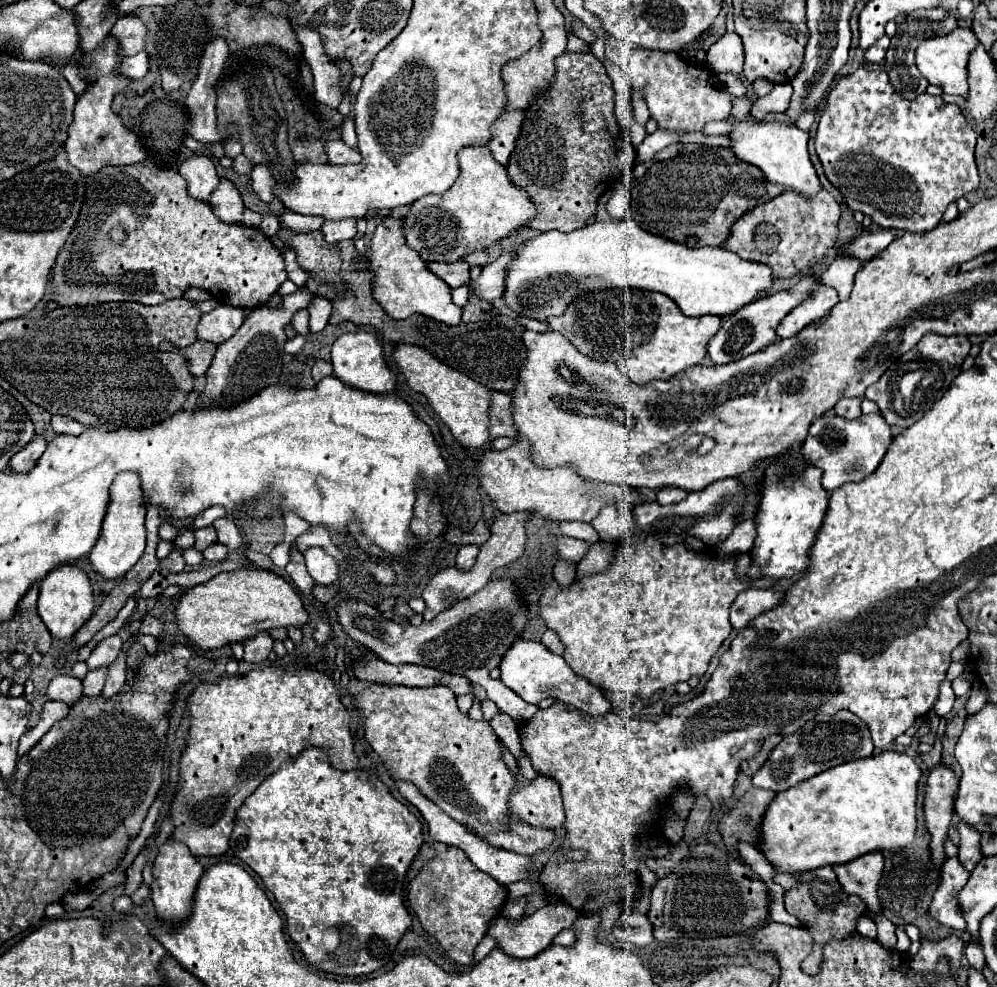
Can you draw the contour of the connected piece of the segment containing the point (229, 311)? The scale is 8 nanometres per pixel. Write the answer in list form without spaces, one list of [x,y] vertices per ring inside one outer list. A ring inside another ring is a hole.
[[[218,305],[214,311],[204,313],[196,333],[198,341],[210,341],[210,343],[224,343],[228,341],[244,323],[244,311],[228,305]]]

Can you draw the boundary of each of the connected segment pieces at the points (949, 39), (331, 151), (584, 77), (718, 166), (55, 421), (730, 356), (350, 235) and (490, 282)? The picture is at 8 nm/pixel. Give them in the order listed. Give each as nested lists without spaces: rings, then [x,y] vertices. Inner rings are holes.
[[[956,27],[956,31],[950,31],[948,35],[940,35],[938,39],[926,39],[920,43],[916,49],[916,65],[920,73],[932,83],[944,89],[944,93],[954,93],[954,95],[966,95],[968,93],[968,83],[966,83],[966,65],[968,65],[968,55],[976,47],[978,39],[972,35],[968,27]]]
[[[342,139],[328,141],[324,151],[326,151],[326,157],[328,157],[330,165],[350,165],[350,163],[360,163],[362,161],[360,153],[350,149]]]
[[[566,51],[564,55],[560,55],[560,59],[556,59],[556,79],[552,79],[552,87],[548,87],[548,91],[538,91],[536,99],[532,99],[532,107],[528,107],[526,111],[516,149],[510,155],[506,171],[510,181],[524,189],[530,201],[536,205],[536,217],[528,221],[530,229],[560,229],[572,233],[584,227],[594,217],[600,195],[604,195],[604,191],[612,185],[614,179],[624,173],[624,169],[632,167],[634,159],[636,149],[632,147],[628,135],[616,123],[614,87],[610,77],[606,75],[604,65],[588,51]],[[576,99],[580,99],[582,103],[576,105]]]
[[[690,145],[680,157],[648,165],[644,177],[632,187],[630,215],[638,227],[652,235],[688,247],[716,247],[728,239],[730,225],[736,217],[784,191],[786,187],[768,183],[758,167],[736,159],[730,149]]]
[[[52,415],[50,419],[50,427],[56,431],[56,433],[70,433],[70,435],[80,435],[86,427],[76,423],[74,419],[68,419],[66,415]]]
[[[814,273],[804,275],[796,281],[796,285],[792,285],[790,289],[778,291],[774,295],[766,295],[762,299],[756,299],[752,303],[748,303],[746,307],[742,307],[740,311],[728,315],[722,321],[720,331],[710,339],[708,343],[708,355],[716,365],[726,365],[732,361],[738,361],[742,357],[748,357],[768,345],[772,345],[776,341],[776,327],[780,325],[780,321],[784,319],[784,315],[788,315],[788,311],[792,311],[796,305],[800,305],[804,299],[808,299],[814,291],[814,287],[822,285],[820,277],[816,277]]]
[[[342,219],[342,221],[326,221],[322,225],[322,233],[324,239],[332,245],[346,241],[346,239],[354,239],[356,237],[356,219]]]
[[[510,253],[500,255],[496,261],[492,261],[490,265],[486,265],[480,273],[480,277],[468,279],[466,287],[474,291],[474,295],[480,295],[480,299],[484,301],[492,301],[496,297],[502,297],[504,293],[504,269],[508,265]]]

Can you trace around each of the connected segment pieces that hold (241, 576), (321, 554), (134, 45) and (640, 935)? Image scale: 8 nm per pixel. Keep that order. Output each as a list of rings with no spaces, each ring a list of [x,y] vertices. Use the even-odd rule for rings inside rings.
[[[242,565],[230,573],[214,575],[206,583],[182,593],[176,605],[176,623],[180,631],[200,649],[218,649],[272,627],[302,627],[306,621],[308,613],[292,585],[280,575],[254,565]]]
[[[310,547],[302,555],[304,555],[304,563],[310,577],[318,585],[330,585],[338,579],[338,565],[330,555],[326,555],[322,547]]]
[[[122,17],[116,21],[116,25],[110,31],[112,37],[120,43],[120,55],[136,55],[144,49],[148,29],[138,17]]]
[[[636,913],[636,915],[620,915],[618,925],[612,929],[616,940],[629,943],[637,947],[646,947],[648,943],[654,941],[652,937],[652,925],[646,915]]]

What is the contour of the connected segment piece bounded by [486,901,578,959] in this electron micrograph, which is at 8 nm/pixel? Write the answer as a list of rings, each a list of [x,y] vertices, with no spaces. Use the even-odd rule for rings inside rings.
[[[554,901],[554,903],[548,903],[546,907],[538,909],[536,913],[532,913],[528,917],[522,917],[518,921],[512,921],[512,919],[506,919],[506,917],[494,917],[488,925],[486,935],[496,939],[498,947],[504,949],[506,955],[524,959],[524,957],[534,957],[540,951],[544,951],[550,945],[554,935],[558,935],[562,929],[568,929],[568,927],[574,925],[576,917],[578,917],[578,911],[572,911],[570,905]]]

